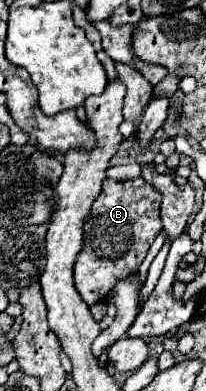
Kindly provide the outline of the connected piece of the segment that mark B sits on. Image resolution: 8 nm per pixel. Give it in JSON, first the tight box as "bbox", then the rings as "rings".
{"bbox":[74,177,162,305],"rings":[[[142,177],[130,181],[104,179],[102,193],[92,205],[92,213],[84,227],[84,247],[74,267],[76,289],[88,305],[106,301],[114,285],[138,273],[152,241],[162,231],[160,221],[162,193],[146,183]]]}

